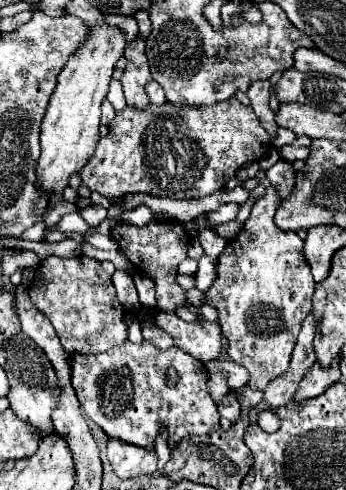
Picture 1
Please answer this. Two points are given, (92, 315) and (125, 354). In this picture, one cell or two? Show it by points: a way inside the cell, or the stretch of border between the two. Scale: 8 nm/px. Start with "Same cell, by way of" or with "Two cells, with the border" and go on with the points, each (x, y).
Two cells, with the border (69, 355), (95, 355), (96, 353), (103, 353), (104, 351), (109, 351), (112, 350), (114, 347), (123, 345), (124, 341), (127, 340)

